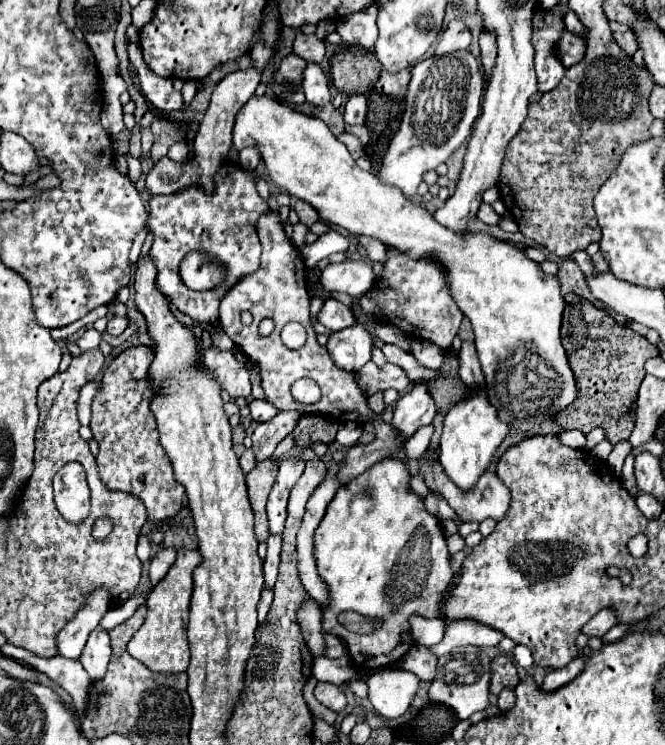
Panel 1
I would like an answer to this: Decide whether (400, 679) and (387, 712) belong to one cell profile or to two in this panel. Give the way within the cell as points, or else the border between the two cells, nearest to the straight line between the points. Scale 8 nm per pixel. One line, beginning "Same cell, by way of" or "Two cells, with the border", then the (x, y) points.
Same cell, by way of (391, 694)

